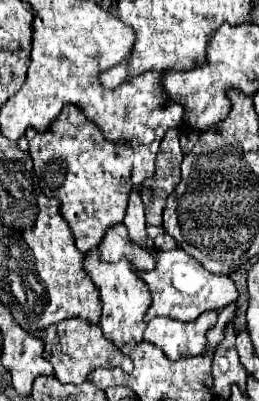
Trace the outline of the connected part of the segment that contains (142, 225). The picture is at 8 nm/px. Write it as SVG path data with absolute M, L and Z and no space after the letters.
M132 190L130 194L130 202L128 202L128 212L124 218L124 224L130 232L130 236L134 240L140 240L140 244L148 244L148 248L152 248L152 240L146 236L146 220L144 220L144 206L140 200L138 190Z

